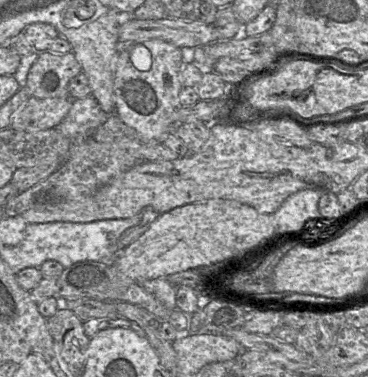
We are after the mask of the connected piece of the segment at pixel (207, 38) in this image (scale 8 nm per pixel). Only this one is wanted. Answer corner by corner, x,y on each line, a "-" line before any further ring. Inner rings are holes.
170,17
159,20
131,19
119,27
118,39
123,43
161,39
179,48
197,48
218,41
212,24

